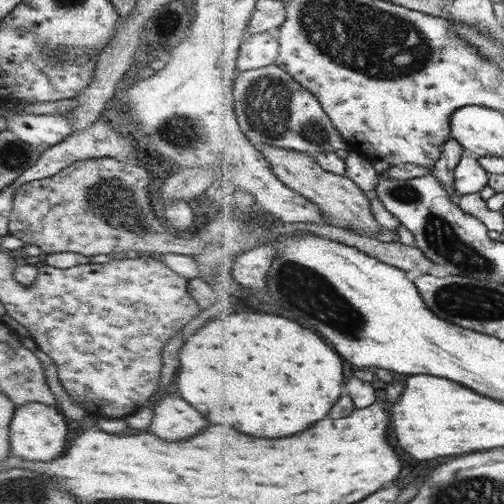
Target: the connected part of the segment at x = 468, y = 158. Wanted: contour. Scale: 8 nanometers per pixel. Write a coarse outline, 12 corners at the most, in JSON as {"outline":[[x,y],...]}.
{"outline":[[466,152],[456,169],[458,197],[489,180],[482,161]]}

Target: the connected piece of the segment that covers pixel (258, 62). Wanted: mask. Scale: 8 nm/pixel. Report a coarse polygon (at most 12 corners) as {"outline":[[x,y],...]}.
{"outline":[[280,34],[248,35],[240,72],[277,64]]}

